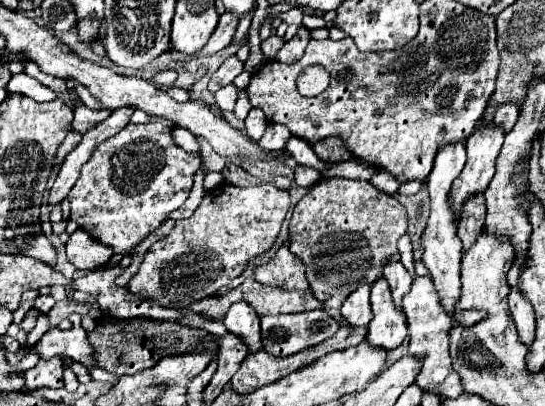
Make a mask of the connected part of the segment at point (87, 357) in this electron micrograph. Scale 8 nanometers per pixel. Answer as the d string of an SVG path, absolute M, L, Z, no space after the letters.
M71 313L71 323L73 327L69 331L61 331L57 327L49 329L31 347L31 351L41 359L51 359L59 355L79 361L85 367L93 367L93 347L87 343L87 333L81 327L81 317L77 313Z

